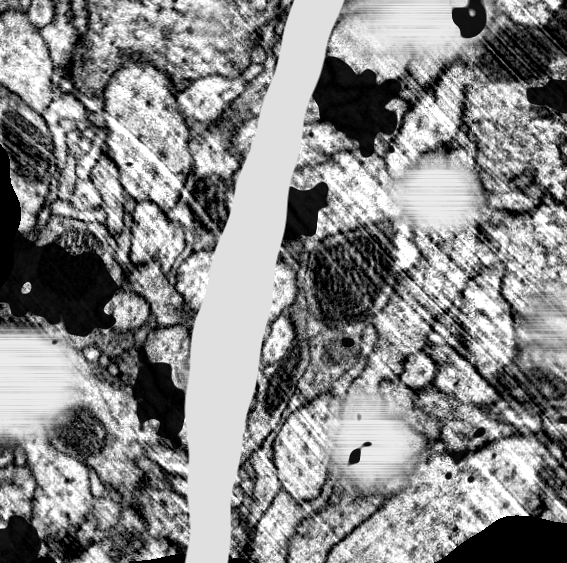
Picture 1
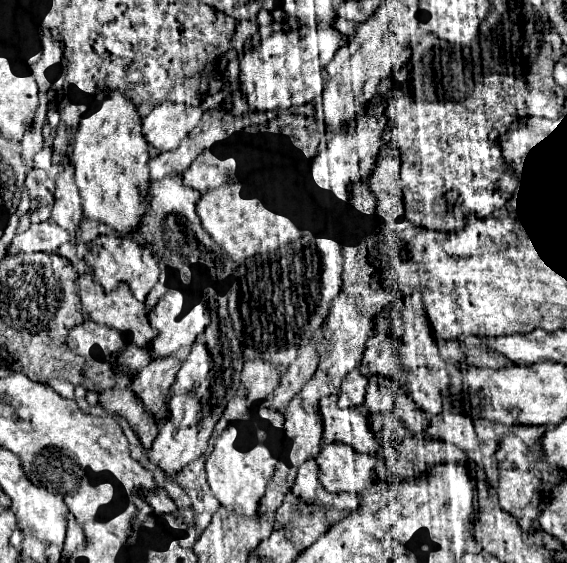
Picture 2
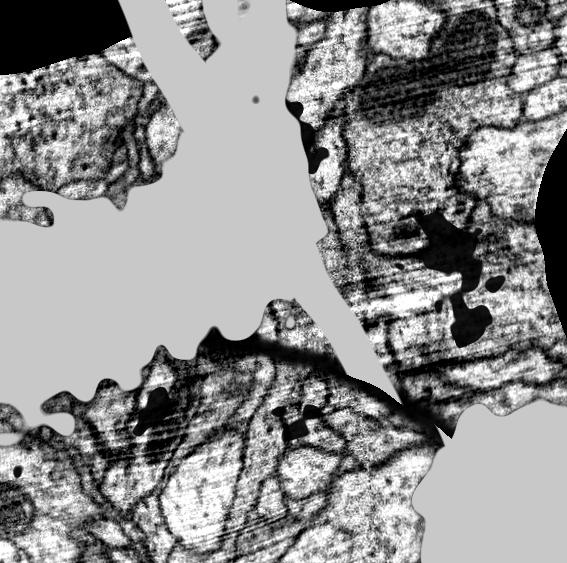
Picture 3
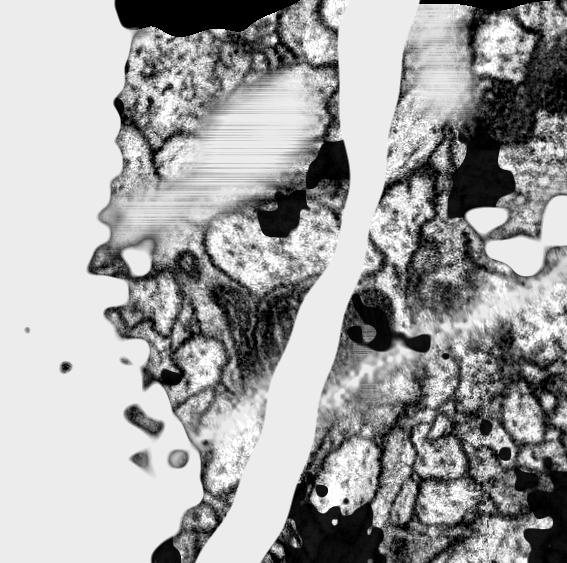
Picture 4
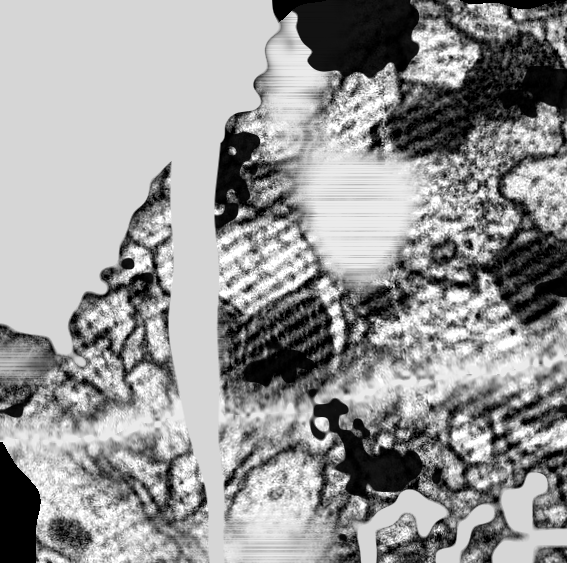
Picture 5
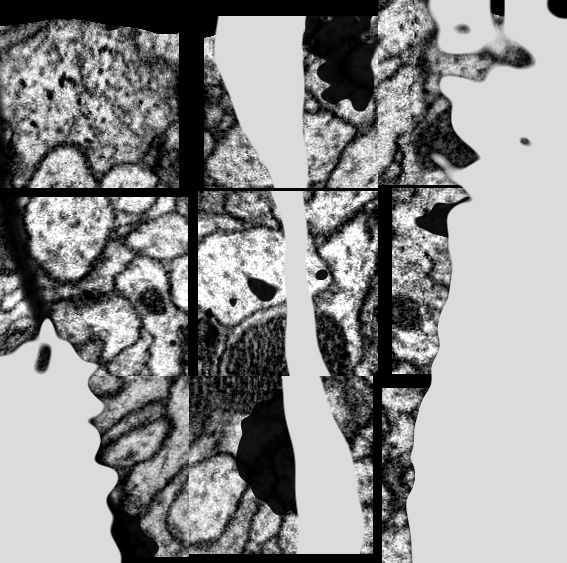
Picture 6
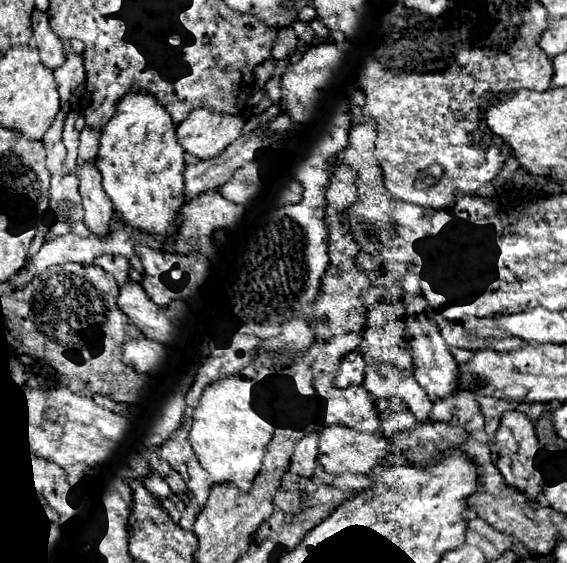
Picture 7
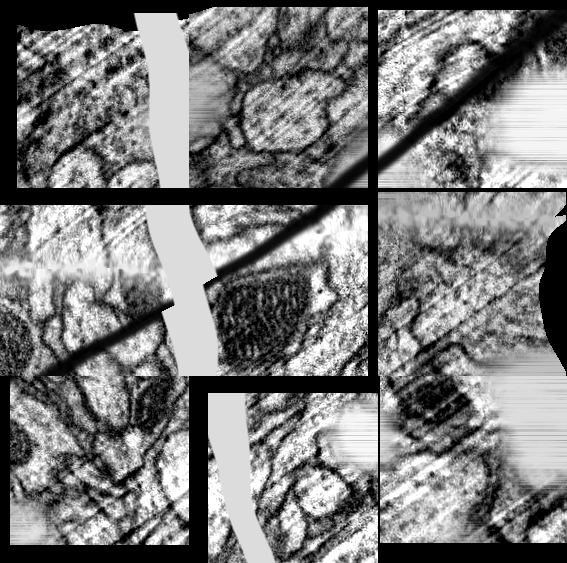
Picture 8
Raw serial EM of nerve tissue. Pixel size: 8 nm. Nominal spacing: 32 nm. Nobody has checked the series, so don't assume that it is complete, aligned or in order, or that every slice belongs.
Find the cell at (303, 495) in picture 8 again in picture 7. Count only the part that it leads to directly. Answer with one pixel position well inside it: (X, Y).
(342, 451)

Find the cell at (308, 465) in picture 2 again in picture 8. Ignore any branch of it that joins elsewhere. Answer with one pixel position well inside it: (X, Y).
(293, 533)

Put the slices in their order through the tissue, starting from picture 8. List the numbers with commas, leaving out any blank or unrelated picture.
8, 1, 3, 2, 7, 4, 5, 6

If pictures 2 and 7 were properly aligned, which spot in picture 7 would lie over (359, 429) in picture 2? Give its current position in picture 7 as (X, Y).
(359, 410)

